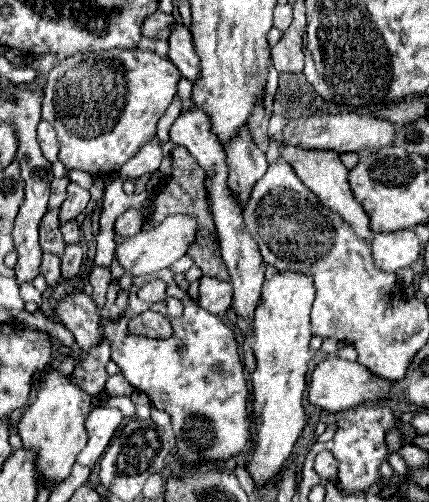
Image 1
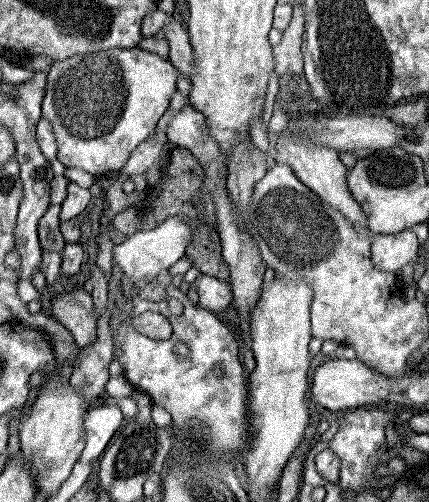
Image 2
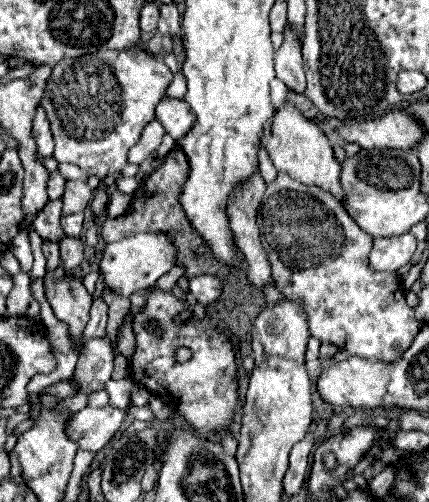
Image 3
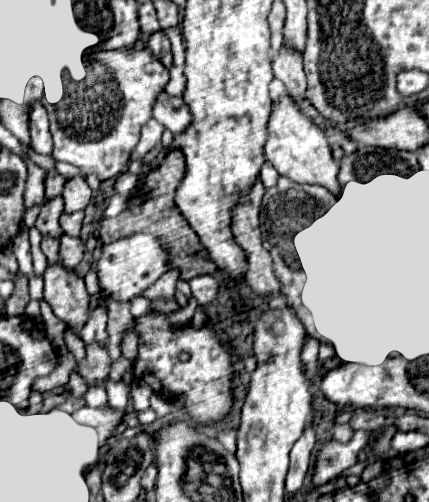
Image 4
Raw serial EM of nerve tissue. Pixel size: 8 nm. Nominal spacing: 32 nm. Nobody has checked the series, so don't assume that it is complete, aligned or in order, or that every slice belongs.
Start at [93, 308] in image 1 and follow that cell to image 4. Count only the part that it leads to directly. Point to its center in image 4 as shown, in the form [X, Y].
[66, 291]

